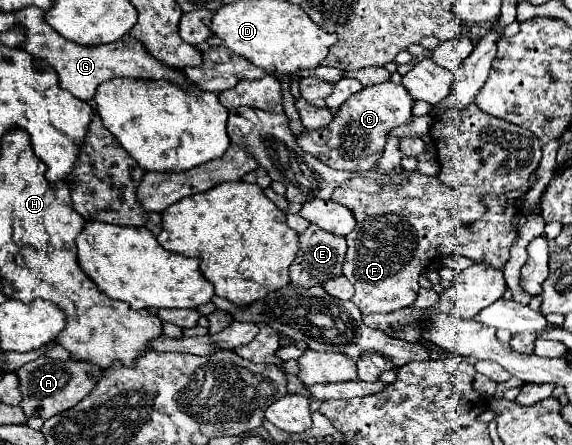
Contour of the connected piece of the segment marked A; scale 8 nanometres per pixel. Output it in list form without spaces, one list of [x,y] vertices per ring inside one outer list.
[[[38,358],[28,364],[24,364],[20,370],[16,370],[16,376],[20,380],[20,392],[22,392],[22,402],[20,408],[24,410],[26,418],[42,418],[48,420],[72,406],[76,406],[84,396],[90,394],[94,388],[94,380],[86,376],[86,372],[98,372],[92,364],[88,362],[76,362],[76,360],[52,360],[52,358]]]

